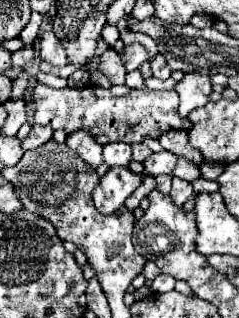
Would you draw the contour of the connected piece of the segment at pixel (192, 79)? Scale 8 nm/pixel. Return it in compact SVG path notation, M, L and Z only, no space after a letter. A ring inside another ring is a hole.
M186 73L184 79L176 85L176 91L180 95L180 115L186 117L190 111L204 107L204 103L208 103L212 93L212 83L208 75Z

